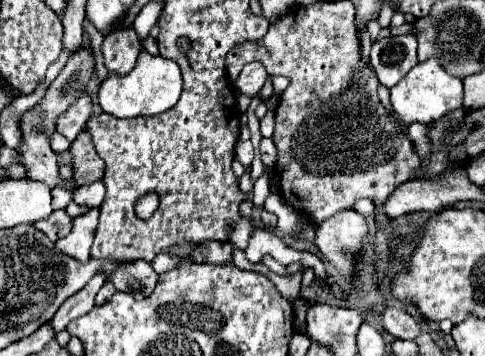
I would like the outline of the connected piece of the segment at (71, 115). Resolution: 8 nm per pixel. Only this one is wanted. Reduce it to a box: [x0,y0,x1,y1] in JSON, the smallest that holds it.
[56,90,92,142]

